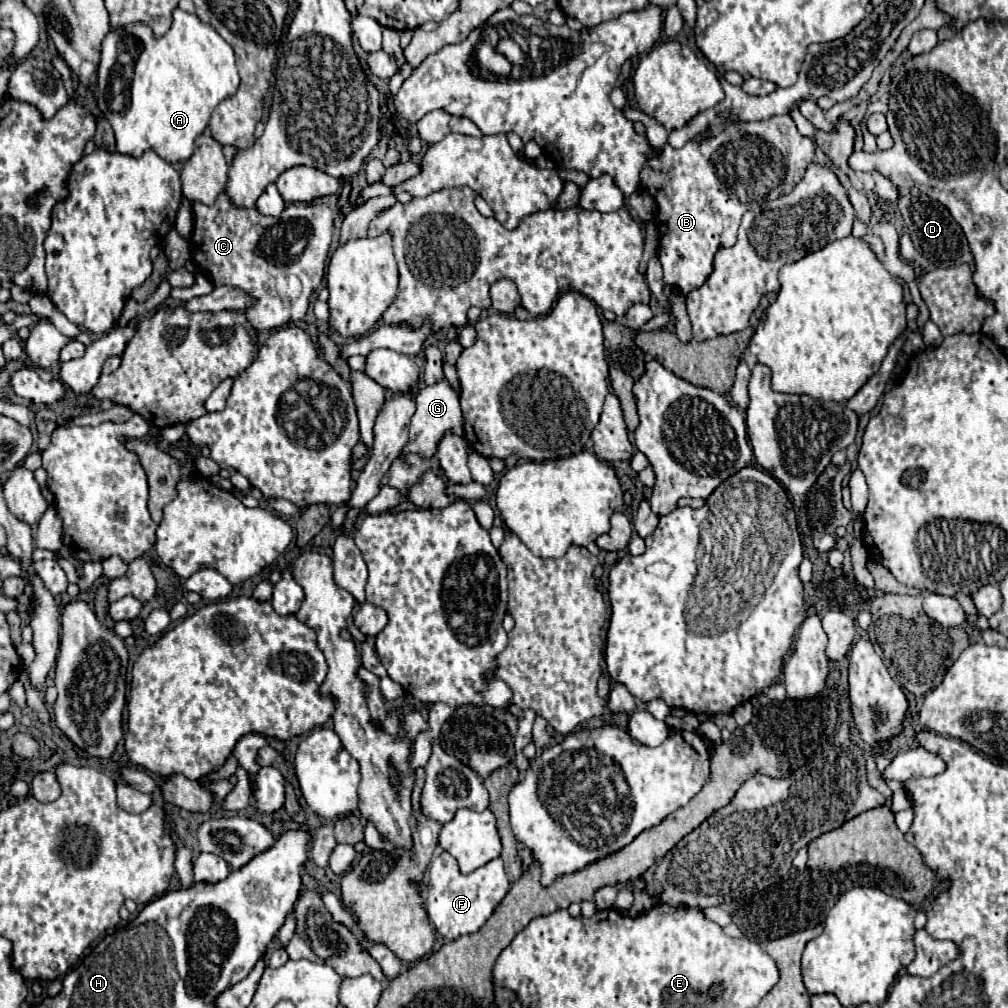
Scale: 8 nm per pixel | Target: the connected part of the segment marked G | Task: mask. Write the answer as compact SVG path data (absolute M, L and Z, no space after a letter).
M447 378L419 390L415 402L417 402L417 412L411 418L409 444L403 448L403 452L437 452L437 444L443 434L447 432L463 434L463 414L459 406L459 394L451 388L451 382Z

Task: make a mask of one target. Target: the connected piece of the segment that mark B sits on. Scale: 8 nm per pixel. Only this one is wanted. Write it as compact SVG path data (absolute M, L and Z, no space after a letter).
M771 116L761 122L727 124L719 134L701 142L689 140L683 148L665 144L663 148L655 150L649 146L639 182L643 190L657 202L657 230L661 236L657 258L661 262L665 282L677 286L675 290L681 290L683 296L701 288L713 272L715 252L735 244L743 214L755 206L789 194L805 176L805 170L809 164L813 164L813 158L813 140L797 132L791 116Z

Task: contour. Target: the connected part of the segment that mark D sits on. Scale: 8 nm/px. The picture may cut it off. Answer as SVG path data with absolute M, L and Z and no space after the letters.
M903 194L899 198L899 208L903 214L903 220L907 224L909 236L915 244L915 250L925 256L931 264L939 266L939 268L947 268L947 266L955 266L955 264L973 264L973 254L967 246L967 238L963 234L963 230L959 228L959 224L953 220L953 216L949 214L949 210L927 198L927 194Z

